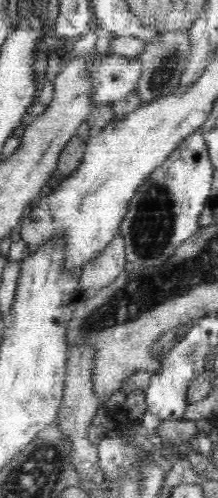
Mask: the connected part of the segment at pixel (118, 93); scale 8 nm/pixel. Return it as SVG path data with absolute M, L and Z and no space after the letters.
M103 56L90 65L93 107L113 104L135 89L143 73L142 56Z

